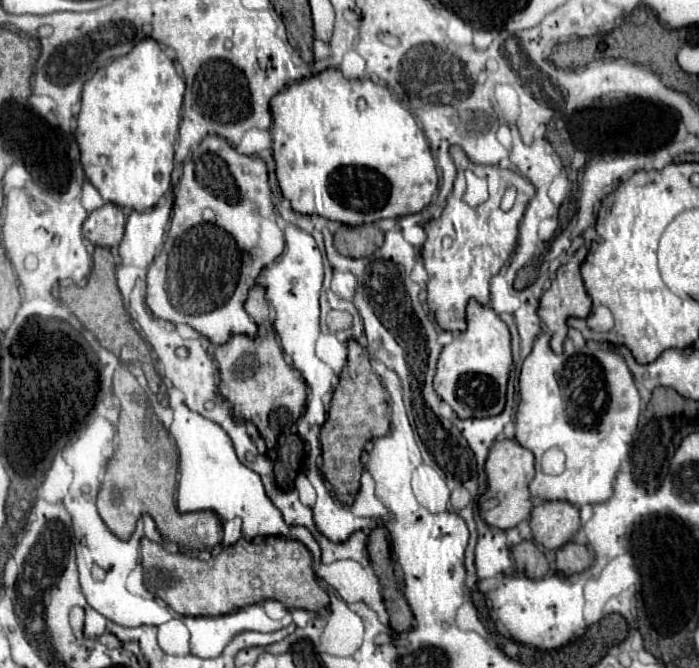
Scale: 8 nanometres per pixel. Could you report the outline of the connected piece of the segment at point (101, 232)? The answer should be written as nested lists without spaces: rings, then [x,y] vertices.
[[[108,202],[102,208],[90,212],[90,216],[84,220],[82,232],[94,246],[114,248],[124,236],[124,224],[126,218],[122,214],[122,208]]]

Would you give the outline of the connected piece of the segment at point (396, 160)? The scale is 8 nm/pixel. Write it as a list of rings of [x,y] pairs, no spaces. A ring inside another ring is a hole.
[[[324,70],[306,82],[292,84],[284,92],[276,94],[272,98],[272,115],[276,176],[284,198],[290,200],[296,212],[358,226],[380,218],[414,214],[430,204],[438,186],[438,174],[428,140],[414,116],[392,98],[392,92],[384,84],[374,84],[370,80],[346,80],[340,70]],[[358,98],[366,100],[366,110],[356,108]]]

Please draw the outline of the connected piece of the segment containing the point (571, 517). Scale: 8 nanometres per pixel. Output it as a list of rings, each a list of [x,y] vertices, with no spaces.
[[[540,502],[532,508],[530,530],[536,544],[556,550],[580,528],[580,512],[570,502]]]

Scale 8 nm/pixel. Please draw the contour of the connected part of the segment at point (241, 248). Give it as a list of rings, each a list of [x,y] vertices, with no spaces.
[[[206,136],[200,142],[200,146],[192,152],[192,156],[184,162],[184,172],[182,172],[178,190],[174,194],[178,198],[174,200],[174,214],[172,214],[170,232],[166,236],[166,242],[164,242],[164,248],[162,248],[160,256],[154,258],[154,262],[152,262],[150,270],[148,270],[148,276],[146,276],[146,304],[148,304],[148,308],[152,310],[152,314],[156,318],[162,318],[162,320],[172,322],[172,324],[188,324],[188,326],[192,326],[202,336],[206,336],[212,344],[224,344],[234,334],[246,334],[246,336],[254,338],[258,328],[256,328],[256,322],[244,310],[244,300],[248,296],[248,290],[256,284],[256,276],[260,274],[260,270],[266,264],[274,262],[282,254],[282,250],[284,250],[284,232],[280,230],[280,226],[276,222],[276,212],[274,212],[274,204],[272,204],[272,192],[270,192],[270,186],[268,186],[266,162],[262,158],[258,158],[258,156],[238,154],[222,136]]]

